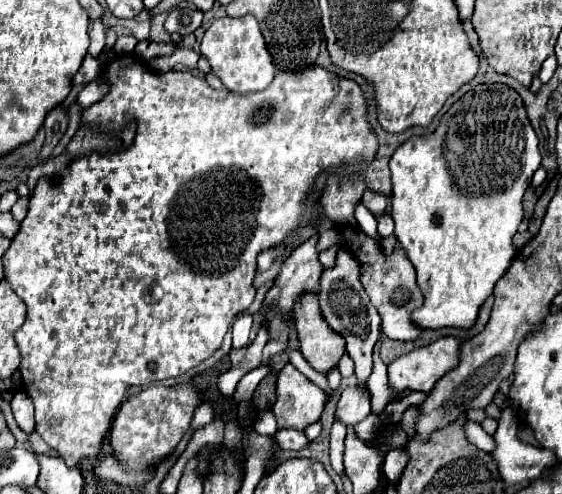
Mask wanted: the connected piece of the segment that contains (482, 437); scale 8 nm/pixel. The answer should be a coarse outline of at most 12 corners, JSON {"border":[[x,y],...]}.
{"border":[[466,423],[468,439],[490,453],[496,447],[478,423]]}

